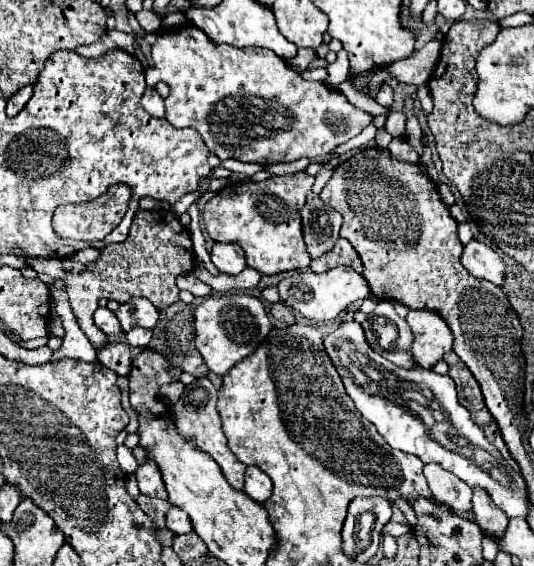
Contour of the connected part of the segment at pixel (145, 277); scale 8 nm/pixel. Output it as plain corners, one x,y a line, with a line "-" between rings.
137,210
126,241
105,246
101,249
101,256
93,264
89,264
85,272
67,274
67,278
63,280
77,324
85,332
89,342
97,348
109,342
107,336
93,322
93,312
97,310
99,298
125,300
143,296
151,300
157,310
163,310
179,300
175,278
179,274
189,274
193,266
195,256
191,236
185,226
181,226
177,214
173,214
171,210

